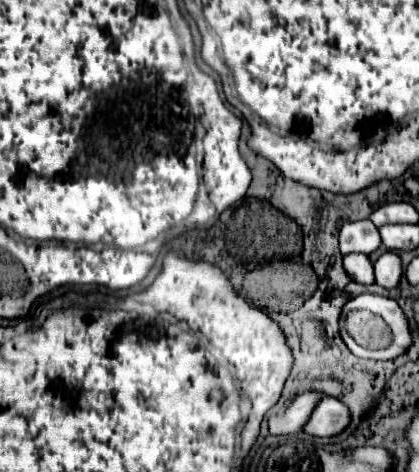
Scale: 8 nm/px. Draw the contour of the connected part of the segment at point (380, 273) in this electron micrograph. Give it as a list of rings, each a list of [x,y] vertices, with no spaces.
[[[395,252],[381,254],[373,266],[375,266],[375,278],[377,278],[379,286],[383,286],[387,290],[399,286],[401,278],[403,278],[403,266]]]

